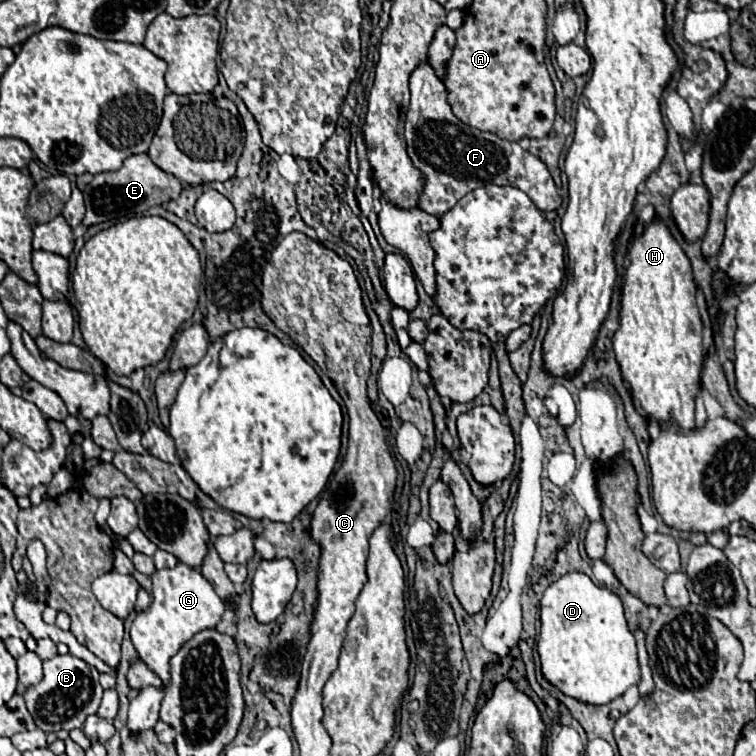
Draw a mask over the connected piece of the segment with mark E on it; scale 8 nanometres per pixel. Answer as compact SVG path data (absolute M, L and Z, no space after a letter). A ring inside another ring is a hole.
M133 154L125 160L121 170L115 172L101 172L97 174L91 184L85 188L85 226L93 226L107 220L125 220L133 216L143 216L151 206L165 204L169 200L179 198L183 190L183 184L179 178L171 176L169 172L163 172L159 166L151 162L147 154Z

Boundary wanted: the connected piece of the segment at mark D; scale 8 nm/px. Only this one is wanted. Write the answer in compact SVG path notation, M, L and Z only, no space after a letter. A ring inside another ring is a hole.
M569 572L551 584L541 600L541 630L537 640L543 676L563 694L589 704L607 704L619 698L631 684L639 684L641 670L637 662L635 638L627 628L621 600L607 588L595 586L589 576Z

